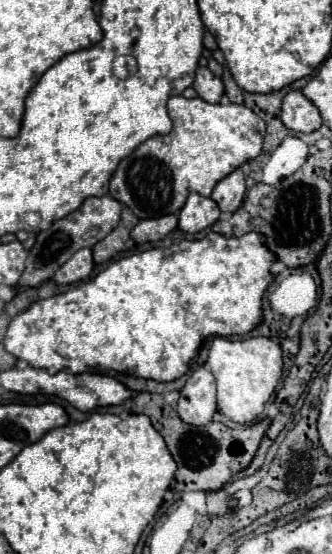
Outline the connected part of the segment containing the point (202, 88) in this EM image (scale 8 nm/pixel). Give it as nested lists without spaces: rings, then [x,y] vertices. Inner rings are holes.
[[[198,68],[196,80],[192,86],[198,92],[198,96],[206,102],[220,102],[222,94],[224,94],[222,80],[218,76],[214,76],[208,68]]]

